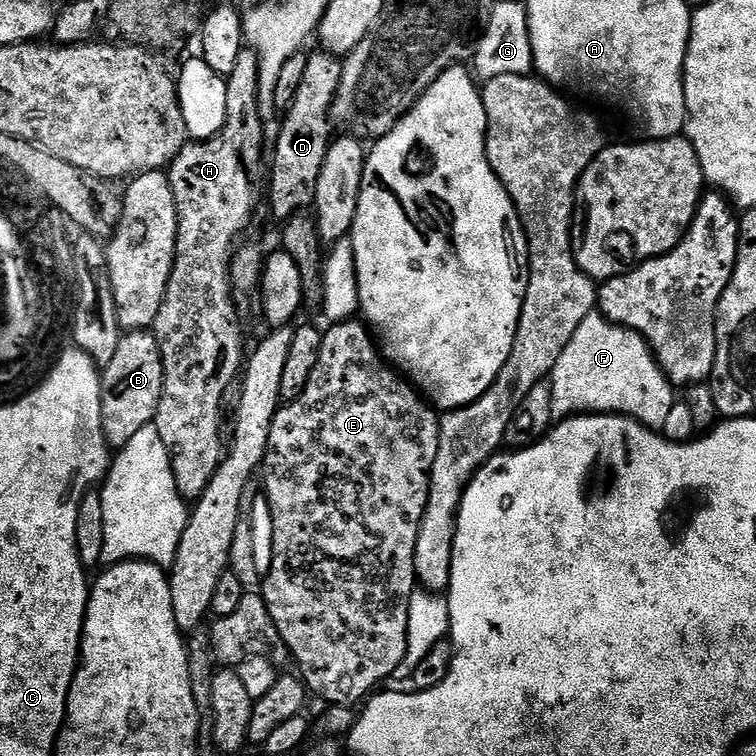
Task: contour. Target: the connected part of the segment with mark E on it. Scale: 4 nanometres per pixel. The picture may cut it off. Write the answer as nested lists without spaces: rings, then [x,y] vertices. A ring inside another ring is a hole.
[[[353,318],[333,323],[329,328],[332,329],[324,332],[318,366],[314,366],[314,374],[310,374],[306,390],[302,390],[297,400],[285,403],[270,426],[270,442],[268,453],[264,455],[262,477],[264,492],[268,495],[268,512],[272,515],[272,561],[266,564],[262,595],[270,610],[270,618],[274,618],[274,626],[278,626],[278,634],[282,634],[282,642],[286,642],[289,657],[294,664],[296,660],[300,667],[298,675],[309,693],[313,697],[321,696],[328,706],[356,706],[369,694],[375,693],[387,676],[395,677],[396,668],[406,654],[408,607],[412,593],[418,588],[414,546],[418,542],[422,514],[428,505],[434,458],[438,458],[440,416],[437,409],[403,375],[397,374],[385,363],[367,323]]]

